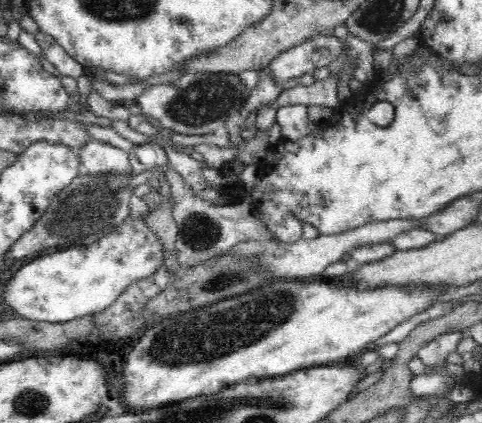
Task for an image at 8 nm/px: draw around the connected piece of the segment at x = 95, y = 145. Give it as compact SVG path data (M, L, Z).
M92 138L79 150L79 164L82 171L90 176L132 174L132 166L128 161L128 152L110 148L108 143Z

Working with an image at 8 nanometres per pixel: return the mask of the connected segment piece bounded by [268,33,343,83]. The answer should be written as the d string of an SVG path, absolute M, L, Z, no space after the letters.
M332 33L314 35L274 58L268 67L269 72L276 82L282 83L313 73L338 58L343 50L342 41Z

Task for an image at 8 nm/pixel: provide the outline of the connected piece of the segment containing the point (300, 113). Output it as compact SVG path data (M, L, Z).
M302 104L277 107L276 121L282 126L283 138L290 140L305 137L308 133L313 133L318 126L318 123L309 120L307 106Z

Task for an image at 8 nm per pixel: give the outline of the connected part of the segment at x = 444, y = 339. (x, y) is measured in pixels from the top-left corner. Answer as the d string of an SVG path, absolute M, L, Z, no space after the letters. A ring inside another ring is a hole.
M460 329L433 338L419 348L417 352L418 358L430 368L445 367L448 364L446 363L446 357L451 352L456 351L458 342L463 339L462 334L464 334L464 331Z

